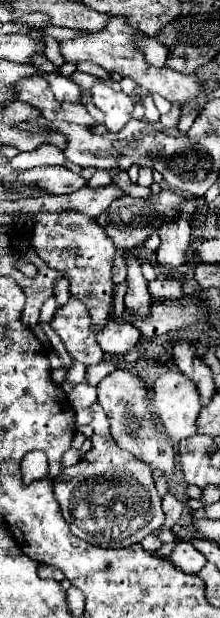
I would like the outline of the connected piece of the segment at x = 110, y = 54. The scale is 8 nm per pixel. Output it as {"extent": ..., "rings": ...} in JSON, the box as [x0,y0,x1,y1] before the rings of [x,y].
{"extent":[61,17,203,105],"rings":[[[109,17],[107,27],[103,31],[97,33],[85,33],[83,37],[77,37],[73,41],[61,41],[61,55],[65,57],[65,61],[69,63],[79,63],[79,61],[91,61],[101,65],[107,71],[115,71],[123,77],[133,79],[135,83],[139,83],[145,91],[149,93],[159,93],[163,99],[167,99],[173,105],[183,105],[187,101],[197,99],[203,93],[203,81],[199,81],[199,77],[195,73],[187,75],[187,73],[179,73],[171,67],[165,69],[157,69],[153,65],[149,65],[143,57],[143,53],[135,47],[133,37],[137,37],[137,33],[141,33],[139,29],[131,27],[127,23],[125,17]]]}

